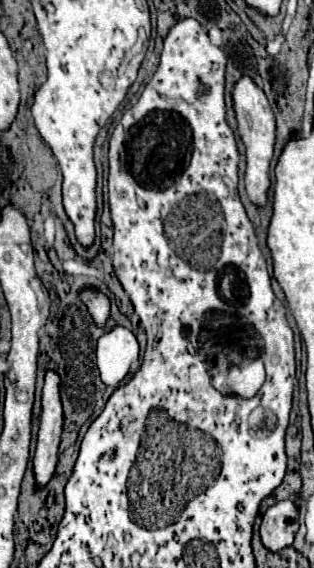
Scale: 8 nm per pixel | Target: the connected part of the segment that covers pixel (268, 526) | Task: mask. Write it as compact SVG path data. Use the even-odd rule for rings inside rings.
M278 501L274 503L262 517L260 537L264 547L270 551L280 551L294 543L298 531L298 509L294 501Z

